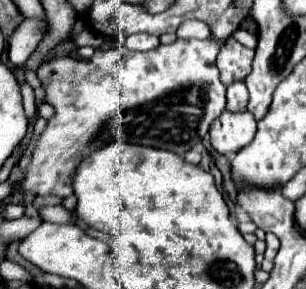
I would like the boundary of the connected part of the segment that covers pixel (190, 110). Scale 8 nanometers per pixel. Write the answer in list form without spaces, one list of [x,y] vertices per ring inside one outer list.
[[[209,38],[175,40],[169,46],[161,44],[149,52],[133,52],[121,46],[111,50],[95,50],[91,60],[53,58],[45,62],[37,70],[37,76],[39,80],[45,80],[45,102],[55,108],[55,116],[47,122],[47,128],[35,146],[29,170],[21,180],[23,192],[31,190],[37,196],[55,194],[61,198],[71,196],[71,182],[81,160],[89,158],[113,140],[143,144],[185,156],[185,152],[203,140],[209,124],[225,110],[225,84],[219,80],[219,70],[215,66],[221,46],[223,42]]]

